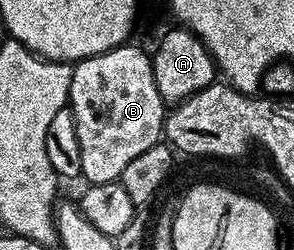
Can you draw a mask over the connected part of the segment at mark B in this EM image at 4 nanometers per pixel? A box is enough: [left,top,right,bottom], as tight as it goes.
[67,45,167,186]

